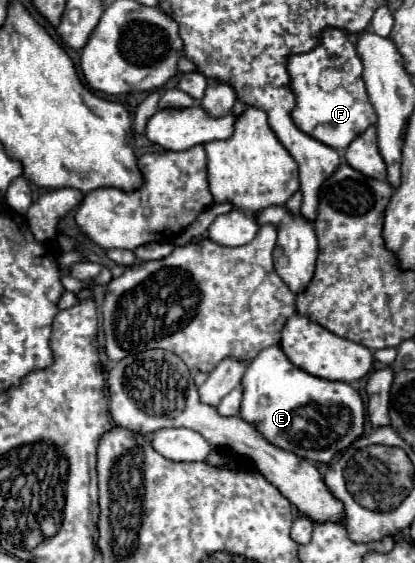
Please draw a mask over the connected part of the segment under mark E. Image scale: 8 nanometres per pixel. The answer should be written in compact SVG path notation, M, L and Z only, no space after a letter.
M278 345L260 351L260 355L256 355L256 359L252 359L246 365L246 373L242 377L240 387L242 387L240 417L246 423L254 425L256 431L264 439L268 439L268 443L284 451L292 451L294 455L300 455L302 459L330 463L338 453L350 447L352 441L356 441L364 431L364 405L358 391L354 391L348 383L326 381L294 367Z

